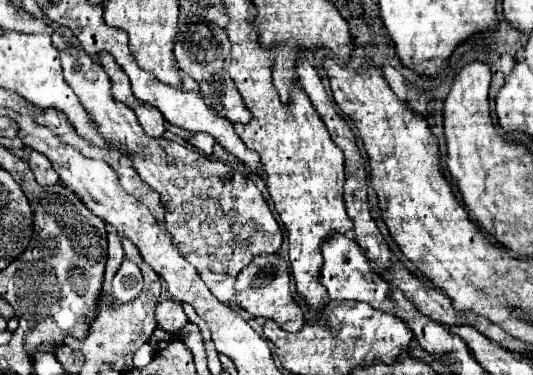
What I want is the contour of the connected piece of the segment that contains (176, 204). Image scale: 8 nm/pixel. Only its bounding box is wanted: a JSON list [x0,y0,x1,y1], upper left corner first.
[59,49,281,305]

